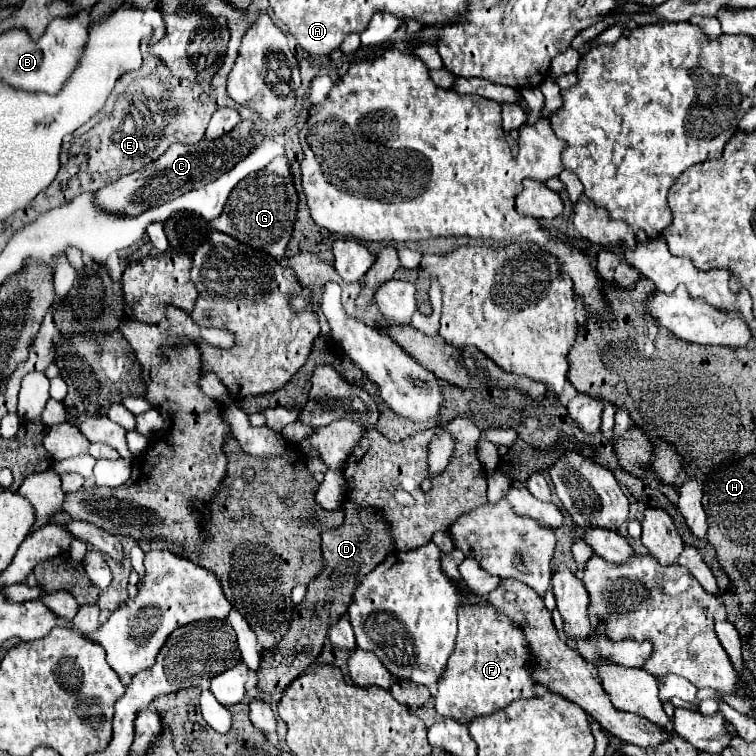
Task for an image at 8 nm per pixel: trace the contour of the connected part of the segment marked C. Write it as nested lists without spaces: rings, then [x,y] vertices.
[[[241,121],[231,133],[227,133],[221,139],[215,141],[201,141],[197,145],[179,145],[173,143],[159,159],[149,163],[147,167],[129,173],[121,177],[119,181],[105,185],[95,191],[95,203],[107,211],[107,213],[119,213],[123,217],[133,217],[139,215],[151,207],[157,207],[161,203],[167,203],[179,195],[183,195],[189,189],[197,189],[209,183],[209,179],[217,179],[219,175],[227,173],[235,163],[247,157],[249,149],[253,147],[253,137],[251,137],[253,123],[251,121]]]

